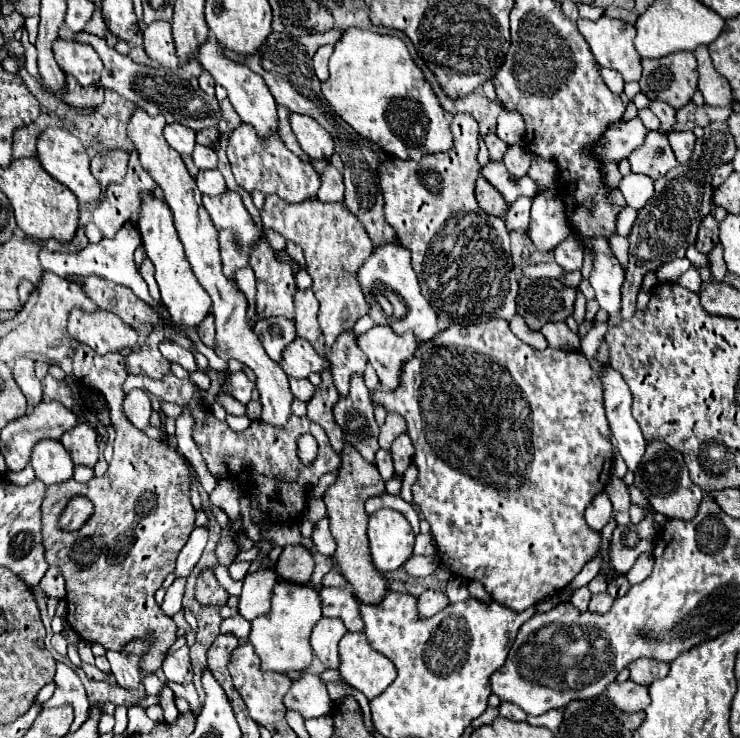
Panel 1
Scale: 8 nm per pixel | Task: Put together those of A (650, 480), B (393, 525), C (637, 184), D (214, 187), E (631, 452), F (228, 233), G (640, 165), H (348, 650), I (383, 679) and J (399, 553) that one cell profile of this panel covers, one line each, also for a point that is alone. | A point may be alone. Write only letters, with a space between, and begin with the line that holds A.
A
B J
C
D
E
F
G
H I

